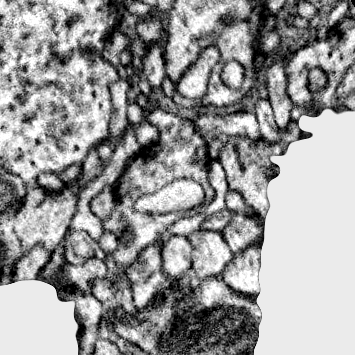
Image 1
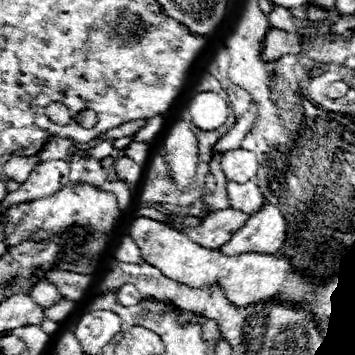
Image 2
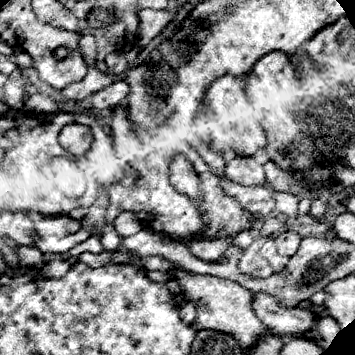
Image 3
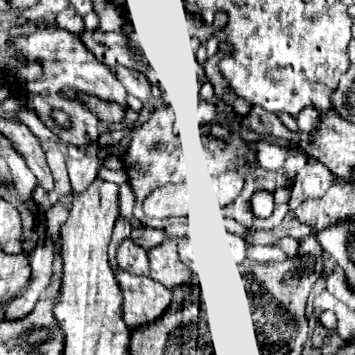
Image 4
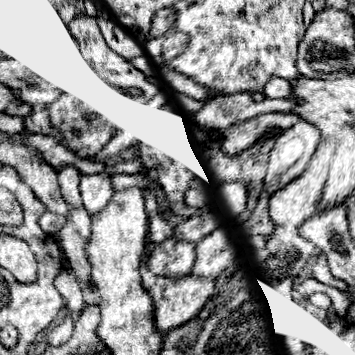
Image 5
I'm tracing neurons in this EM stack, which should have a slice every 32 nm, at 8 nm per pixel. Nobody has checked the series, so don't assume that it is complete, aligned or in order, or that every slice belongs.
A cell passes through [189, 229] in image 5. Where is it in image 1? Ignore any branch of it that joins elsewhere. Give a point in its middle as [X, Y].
[219, 222]

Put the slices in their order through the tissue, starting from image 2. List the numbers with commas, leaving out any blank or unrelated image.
2, 5, 4, 1, 3

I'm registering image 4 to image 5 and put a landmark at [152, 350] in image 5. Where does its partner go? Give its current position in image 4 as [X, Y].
[116, 338]

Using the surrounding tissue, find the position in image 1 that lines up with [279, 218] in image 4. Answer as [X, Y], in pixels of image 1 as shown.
[121, 261]

